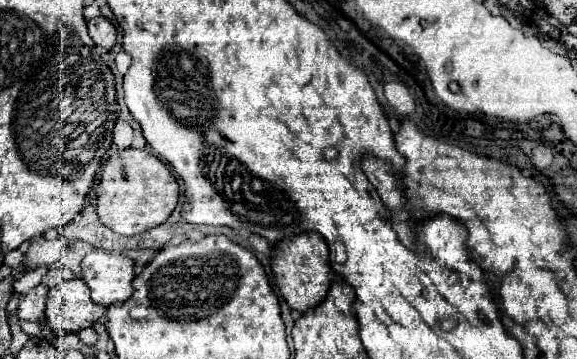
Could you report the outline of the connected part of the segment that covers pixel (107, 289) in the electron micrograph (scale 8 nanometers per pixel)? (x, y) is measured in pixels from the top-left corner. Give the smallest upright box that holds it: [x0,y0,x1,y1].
[81,252,133,308]

